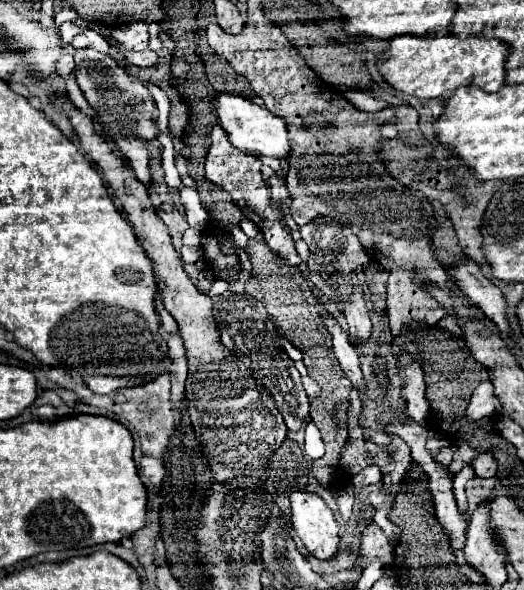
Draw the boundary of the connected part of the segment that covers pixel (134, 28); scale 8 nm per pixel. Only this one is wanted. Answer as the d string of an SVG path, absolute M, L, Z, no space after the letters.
M132 22L114 27L110 37L120 44L117 51L124 55L126 51L140 51L148 48L148 22Z

